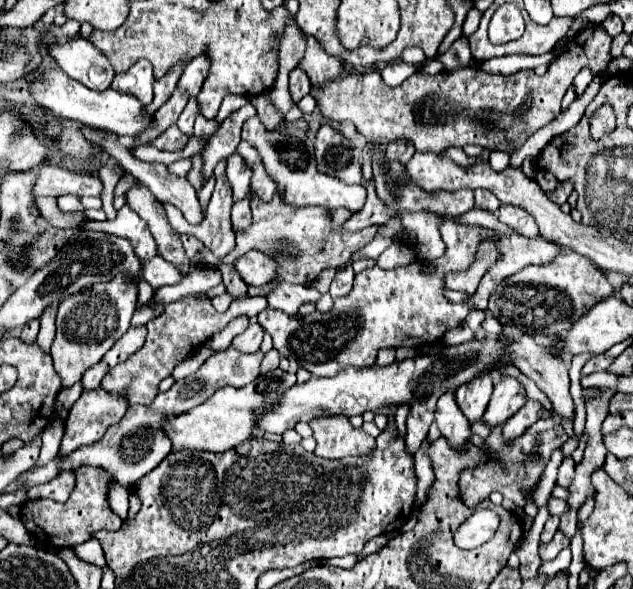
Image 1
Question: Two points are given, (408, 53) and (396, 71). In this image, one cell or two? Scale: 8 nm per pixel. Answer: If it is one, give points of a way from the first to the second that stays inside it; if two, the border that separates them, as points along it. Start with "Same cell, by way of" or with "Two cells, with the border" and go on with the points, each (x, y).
Two cells, with the border (401, 59), (403, 62), (408, 62), (409, 64), (421, 63), (428, 59)

